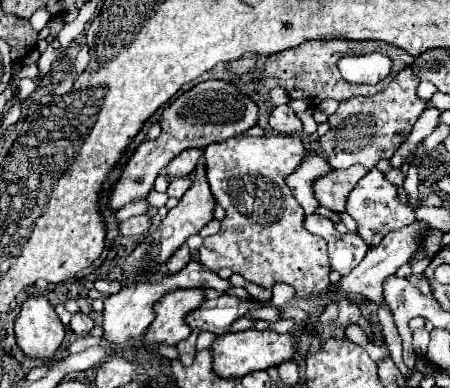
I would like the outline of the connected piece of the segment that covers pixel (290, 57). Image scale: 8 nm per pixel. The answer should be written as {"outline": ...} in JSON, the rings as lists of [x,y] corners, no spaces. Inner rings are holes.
{"outline":[[[306,41],[294,49],[286,49],[280,53],[274,53],[266,59],[264,63],[264,73],[262,73],[262,83],[272,89],[272,87],[284,87],[292,99],[302,99],[308,105],[320,105],[322,99],[332,97],[336,101],[346,101],[358,95],[376,95],[378,91],[386,89],[388,83],[386,79],[380,81],[376,87],[370,85],[352,85],[340,79],[340,71],[336,67],[336,61],[346,55],[364,55],[370,51],[378,51],[382,55],[388,55],[392,59],[392,73],[388,75],[388,81],[396,77],[404,67],[408,67],[414,57],[408,55],[406,51],[400,51],[400,47],[382,43],[382,41]]]}

